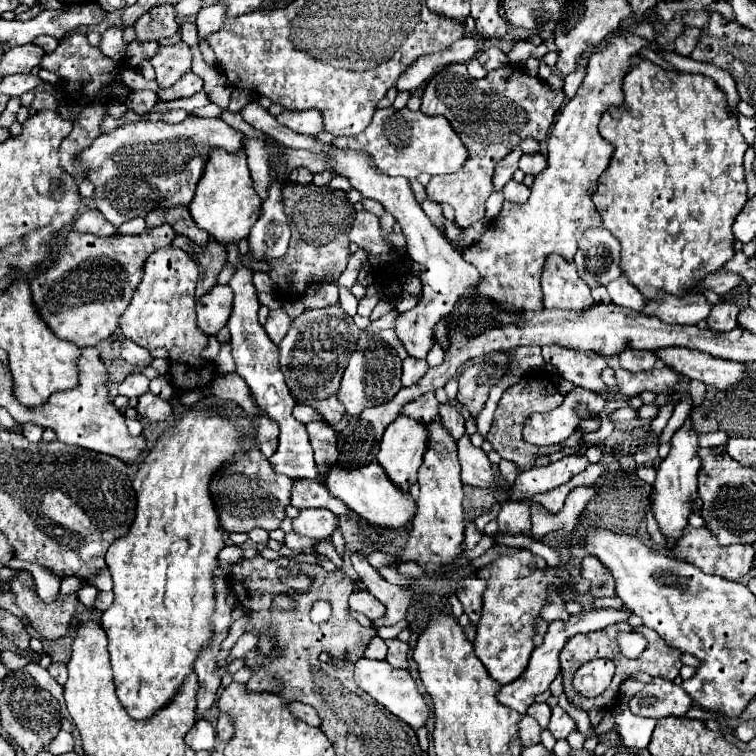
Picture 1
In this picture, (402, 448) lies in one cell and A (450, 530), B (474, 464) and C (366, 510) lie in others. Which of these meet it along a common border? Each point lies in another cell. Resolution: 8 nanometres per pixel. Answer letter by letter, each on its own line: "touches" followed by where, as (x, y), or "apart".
A: touches (424, 451)
B: apart
C: touches (389, 478)

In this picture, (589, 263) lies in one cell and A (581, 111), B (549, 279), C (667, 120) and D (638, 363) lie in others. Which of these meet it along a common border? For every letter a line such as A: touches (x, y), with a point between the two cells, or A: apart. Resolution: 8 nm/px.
A: touches (581, 236)
B: touches (580, 277)
C: touches (619, 245)
D: apart

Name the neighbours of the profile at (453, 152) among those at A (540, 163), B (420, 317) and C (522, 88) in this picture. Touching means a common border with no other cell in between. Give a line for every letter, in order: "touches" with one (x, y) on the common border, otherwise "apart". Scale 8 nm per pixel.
A: apart
B: touches (372, 161)
C: touches (456, 134)

